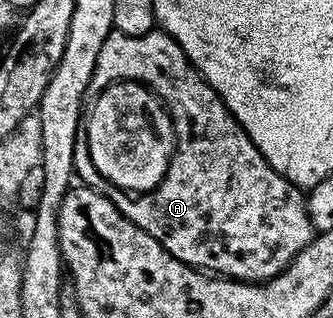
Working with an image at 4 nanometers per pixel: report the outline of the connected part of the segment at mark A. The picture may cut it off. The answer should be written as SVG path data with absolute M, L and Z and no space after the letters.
M112 32L107 37L101 52L97 56L97 64L91 77L90 89L113 90L113 88L119 88L119 86L137 86L137 88L141 88L143 92L147 92L153 98L155 112L147 114L147 122L149 122L153 134L157 136L159 144L163 144L163 148L167 150L165 168L171 168L171 172L165 178L165 186L159 192L155 192L153 196L141 200L135 206L126 206L122 210L124 216L129 221L140 226L149 236L156 238L172 256L184 262L185 265L194 266L216 276L233 278L236 282L257 282L262 284L270 280L270 278L277 277L311 243L313 227L311 225L311 217L307 211L307 199L304 191L300 187L294 186L284 174L277 173L268 164L263 153L255 147L253 140L243 131L242 124L231 115L231 111L223 103L217 91L208 84L202 72L188 60L186 52L180 48L179 43L170 34L166 32L152 32L150 34L142 34L141 36L129 36L128 34Z

